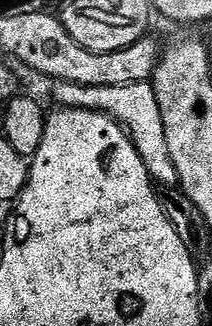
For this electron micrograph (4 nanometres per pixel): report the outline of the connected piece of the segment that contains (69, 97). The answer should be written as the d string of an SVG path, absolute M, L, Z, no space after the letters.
M56 82L53 97L62 108L93 109L116 118L129 130L129 135L139 151L144 165L154 182L165 187L177 185L178 172L167 151L166 131L163 130L162 112L150 82L134 82L120 86L83 86L75 83Z

